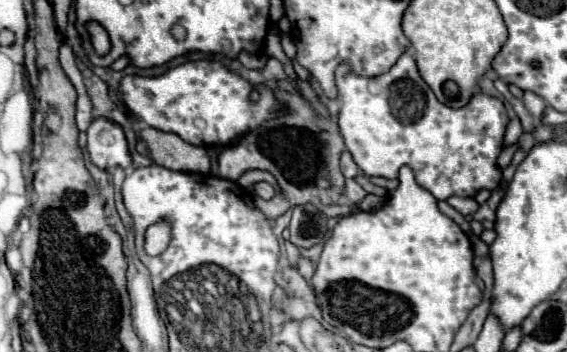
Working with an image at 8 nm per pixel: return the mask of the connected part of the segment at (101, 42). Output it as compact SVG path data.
M94 20L86 22L86 28L88 28L88 34L90 34L90 40L92 40L92 46L96 50L98 56L104 56L110 52L110 36L108 32Z

